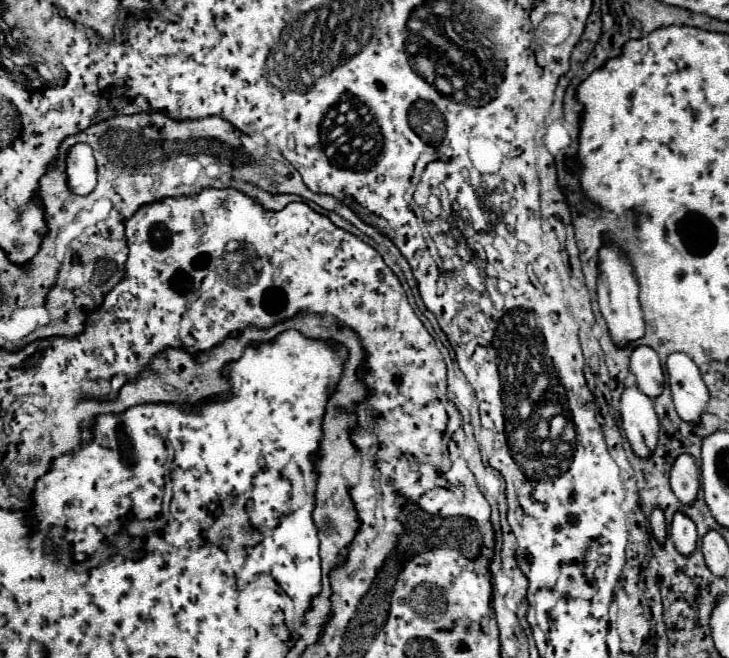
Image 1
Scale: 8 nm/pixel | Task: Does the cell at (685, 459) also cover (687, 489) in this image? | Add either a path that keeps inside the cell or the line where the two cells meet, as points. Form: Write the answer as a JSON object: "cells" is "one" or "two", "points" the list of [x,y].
{"cells":"one","points":[[685,476]]}

